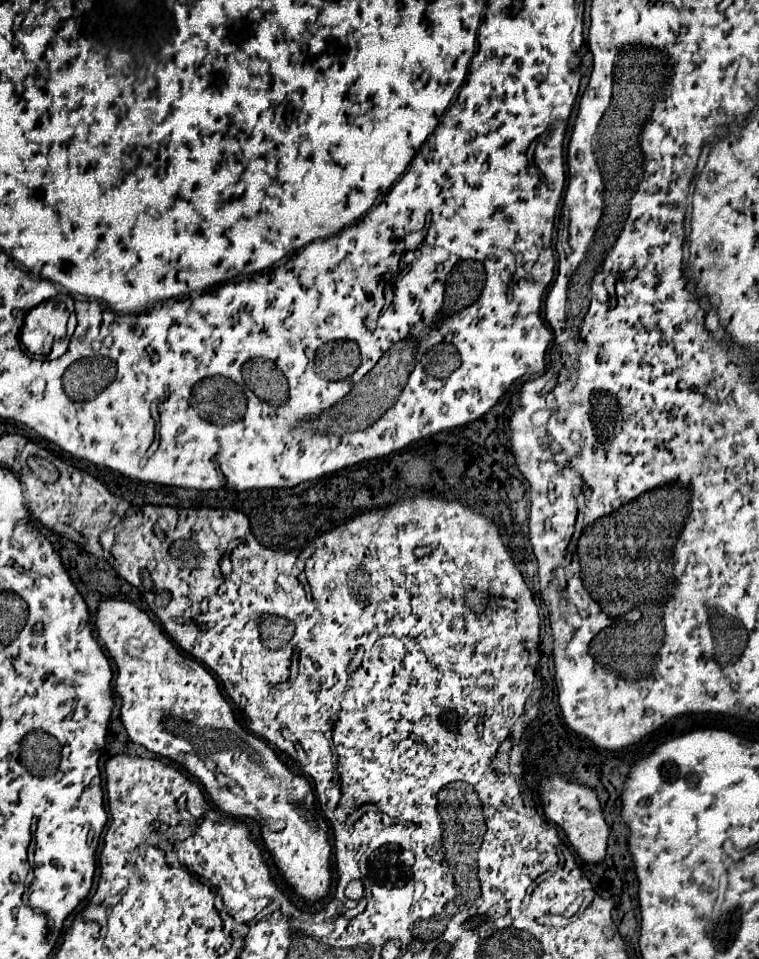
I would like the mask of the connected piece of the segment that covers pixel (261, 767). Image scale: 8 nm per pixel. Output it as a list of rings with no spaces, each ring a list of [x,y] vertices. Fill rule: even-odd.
[[[103,600],[97,610],[97,632],[105,644],[109,656],[117,666],[115,692],[121,698],[121,720],[135,744],[145,746],[161,758],[169,758],[181,764],[187,772],[201,780],[209,792],[211,801],[225,814],[233,818],[253,818],[259,822],[261,838],[271,854],[273,863],[287,886],[305,900],[319,902],[329,896],[331,890],[331,844],[329,844],[329,824],[325,816],[315,806],[315,792],[305,776],[291,772],[279,756],[269,748],[265,740],[247,732],[237,720],[229,702],[221,696],[215,678],[197,662],[181,652],[169,642],[163,630],[149,620],[143,610],[134,602]]]

